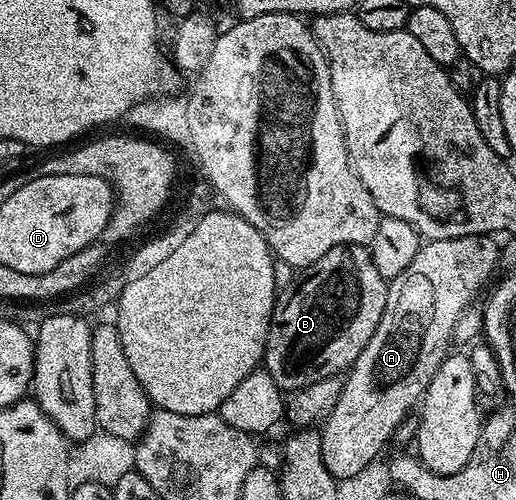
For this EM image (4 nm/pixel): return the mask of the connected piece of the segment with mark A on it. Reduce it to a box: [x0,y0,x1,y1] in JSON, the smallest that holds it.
[320,235,499,481]

